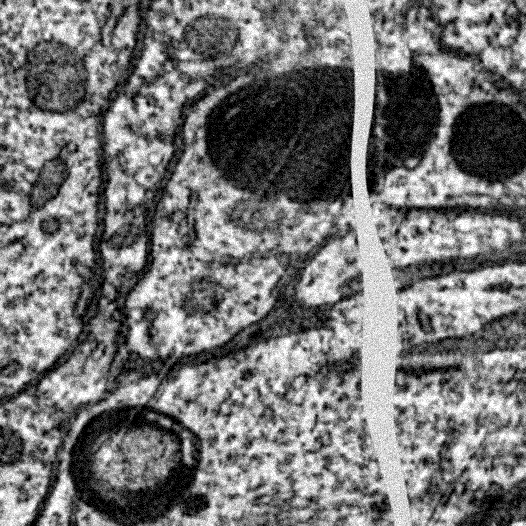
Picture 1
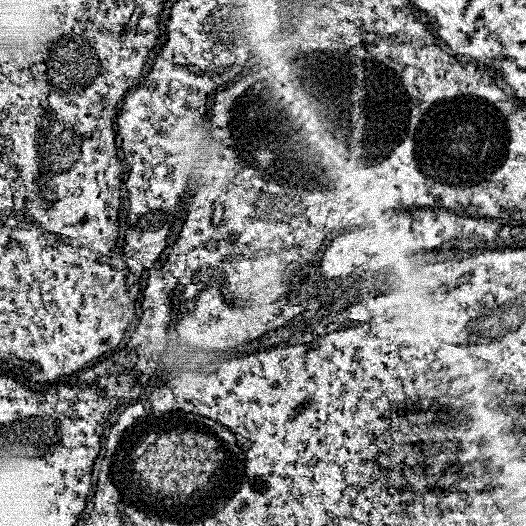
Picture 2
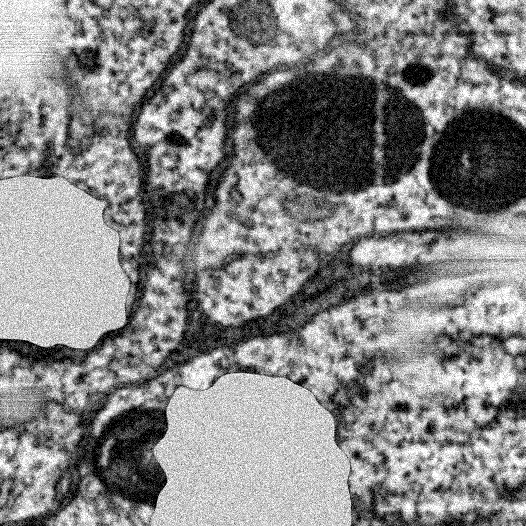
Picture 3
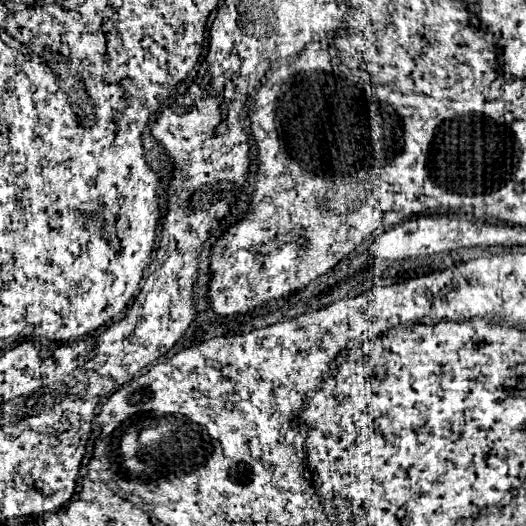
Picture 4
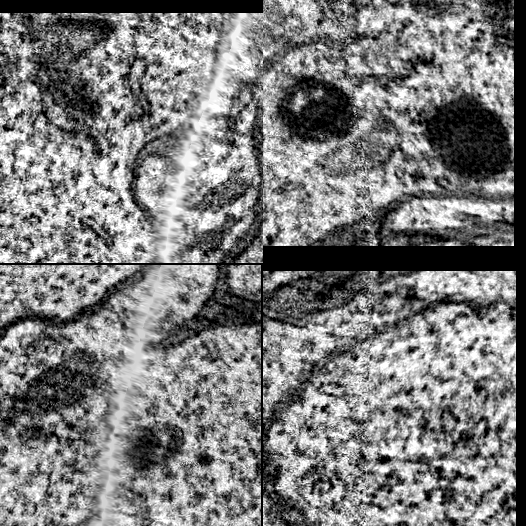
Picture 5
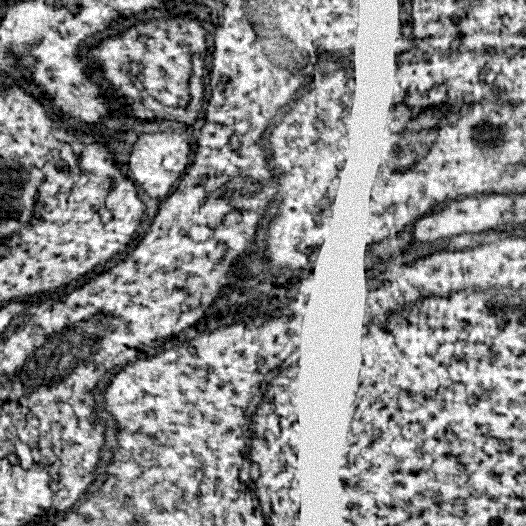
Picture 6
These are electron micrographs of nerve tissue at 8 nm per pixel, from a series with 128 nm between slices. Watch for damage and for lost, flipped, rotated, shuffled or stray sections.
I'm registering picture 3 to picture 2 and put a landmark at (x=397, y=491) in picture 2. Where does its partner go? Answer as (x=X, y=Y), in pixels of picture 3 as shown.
(x=379, y=486)

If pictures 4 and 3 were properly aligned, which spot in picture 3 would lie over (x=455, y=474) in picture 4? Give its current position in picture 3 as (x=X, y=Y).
(x=471, y=492)

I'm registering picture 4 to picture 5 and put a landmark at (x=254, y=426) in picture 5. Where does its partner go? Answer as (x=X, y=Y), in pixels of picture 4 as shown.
(x=259, y=422)

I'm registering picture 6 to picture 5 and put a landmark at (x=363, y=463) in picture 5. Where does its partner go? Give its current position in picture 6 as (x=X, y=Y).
(x=388, y=450)

